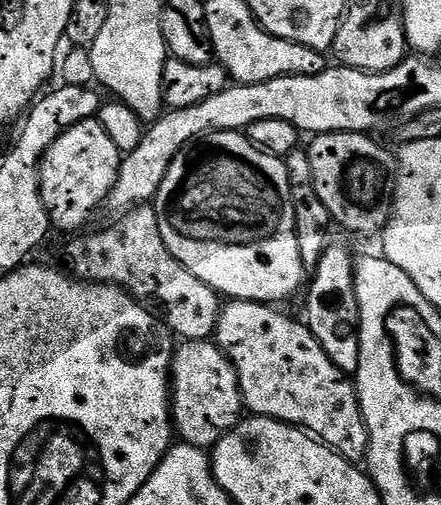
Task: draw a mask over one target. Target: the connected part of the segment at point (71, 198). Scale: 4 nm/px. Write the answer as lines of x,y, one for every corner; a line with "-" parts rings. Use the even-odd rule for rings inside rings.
87,118
85,122
76,122
69,130
64,130
60,136
45,151
40,159
40,196
48,213
48,221
60,230
79,231
89,225
88,217
99,206
103,207
108,201
108,194
114,188
116,177
120,171
122,151
114,140
110,140
106,128
96,118

